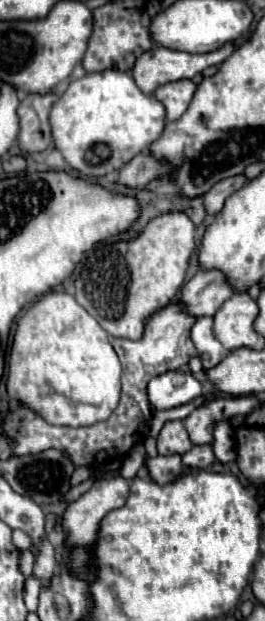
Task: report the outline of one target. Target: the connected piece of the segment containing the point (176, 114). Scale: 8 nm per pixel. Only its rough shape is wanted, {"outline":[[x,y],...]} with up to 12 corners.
{"outline":[[191,79],[161,85],[155,97],[175,121],[189,107],[197,85]]}

